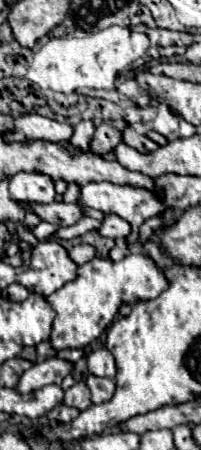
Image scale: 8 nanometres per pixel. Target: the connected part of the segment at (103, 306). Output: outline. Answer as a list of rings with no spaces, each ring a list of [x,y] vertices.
[[[140,251],[130,253],[119,262],[94,257],[88,263],[78,265],[76,281],[70,281],[68,285],[64,285],[64,289],[52,293],[52,297],[46,297],[46,301],[56,311],[48,341],[56,351],[82,349],[94,339],[98,339],[112,325],[120,305],[134,305],[140,300],[156,299],[166,287],[168,279],[164,277],[164,271],[148,255]]]

